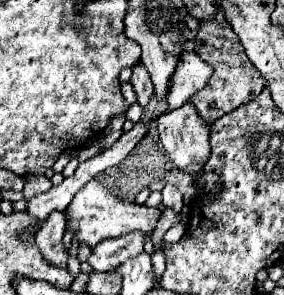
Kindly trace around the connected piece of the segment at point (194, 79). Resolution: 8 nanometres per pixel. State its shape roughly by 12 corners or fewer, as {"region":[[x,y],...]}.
{"region":[[185,52],[171,76],[167,104],[155,114],[183,106],[213,68]]}

